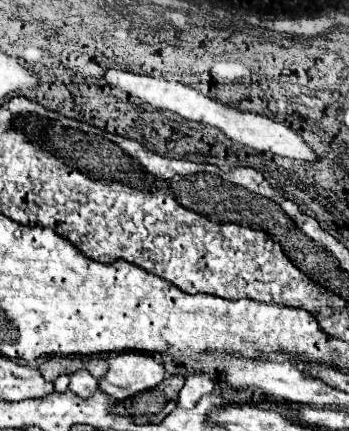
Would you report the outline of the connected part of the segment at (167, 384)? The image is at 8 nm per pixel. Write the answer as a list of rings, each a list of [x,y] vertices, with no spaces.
[[[169,375],[169,377],[165,377],[165,379],[161,381],[161,385],[157,387],[157,391],[161,391],[163,395],[167,395],[167,399],[169,399],[167,407],[163,409],[163,415],[171,413],[171,411],[177,407],[177,397],[179,397],[179,391],[181,391],[183,383],[185,383],[185,377],[183,377],[183,375]]]

